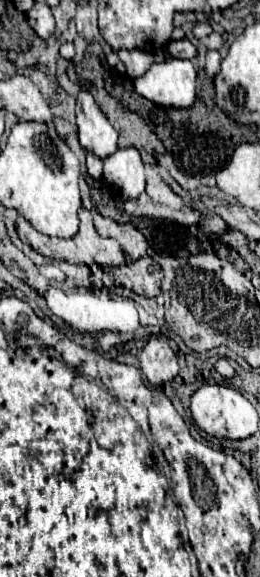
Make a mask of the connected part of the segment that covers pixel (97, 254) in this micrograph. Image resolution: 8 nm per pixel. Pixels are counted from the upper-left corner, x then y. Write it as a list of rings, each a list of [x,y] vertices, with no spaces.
[[[82,208],[78,214],[80,214],[80,230],[78,230],[76,236],[72,236],[72,238],[68,238],[68,240],[50,238],[50,236],[46,236],[46,234],[36,232],[36,230],[32,228],[32,224],[30,224],[26,218],[22,218],[22,216],[20,216],[18,222],[16,222],[16,230],[18,230],[18,236],[20,236],[20,240],[22,240],[24,244],[30,242],[30,246],[32,246],[36,252],[40,252],[42,256],[48,256],[48,258],[58,258],[58,260],[66,260],[66,262],[70,262],[70,264],[88,264],[88,266],[92,266],[92,264],[98,264],[98,266],[120,266],[120,264],[124,264],[122,246],[120,246],[116,240],[112,240],[112,238],[102,238],[102,236],[96,232],[96,228],[94,228],[94,224],[92,224],[92,216],[90,216],[90,212],[88,212],[86,208]]]

